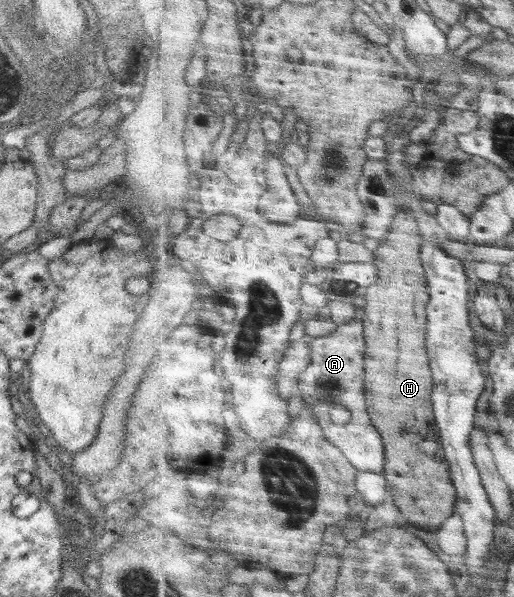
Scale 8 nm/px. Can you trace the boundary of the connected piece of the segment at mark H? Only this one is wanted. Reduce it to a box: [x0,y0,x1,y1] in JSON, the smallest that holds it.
[364,210,458,533]

